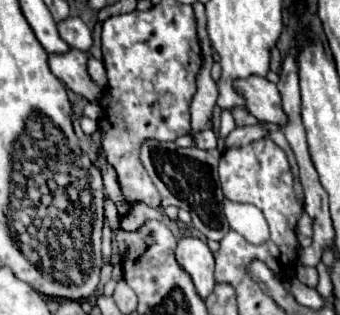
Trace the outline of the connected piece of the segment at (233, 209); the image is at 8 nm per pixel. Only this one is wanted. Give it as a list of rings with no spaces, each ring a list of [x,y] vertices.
[[[224,198],[222,208],[230,228],[240,232],[248,242],[260,244],[260,240],[268,240],[268,224],[264,220],[264,214],[256,206],[238,204]]]

